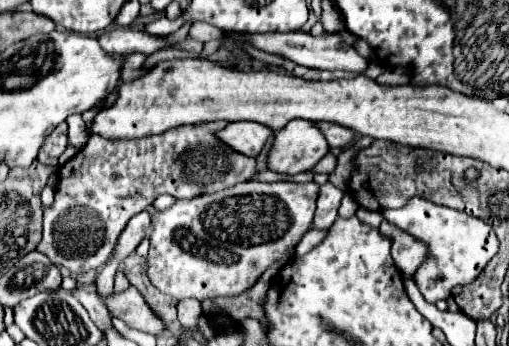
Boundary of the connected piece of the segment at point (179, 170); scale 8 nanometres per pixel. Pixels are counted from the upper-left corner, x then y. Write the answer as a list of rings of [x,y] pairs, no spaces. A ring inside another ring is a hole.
[[[224,120],[185,124],[163,134],[137,140],[109,140],[91,134],[87,144],[59,170],[55,204],[43,216],[43,240],[37,250],[55,266],[71,272],[87,272],[103,266],[117,244],[129,218],[143,212],[161,194],[193,198],[255,176],[255,158],[229,150],[215,138],[215,130],[227,126]]]

